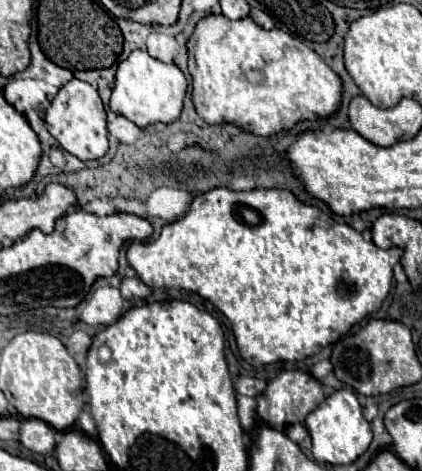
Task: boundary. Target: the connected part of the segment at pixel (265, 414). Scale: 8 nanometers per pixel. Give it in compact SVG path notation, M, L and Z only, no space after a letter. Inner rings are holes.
M284 371L284 373L276 375L272 381L268 381L266 391L256 397L256 403L258 403L256 413L270 427L284 431L286 427L290 427L294 423L304 423L306 415L310 411L314 411L318 407L318 403L322 403L322 399L324 399L322 387L310 373L304 373L304 371Z

